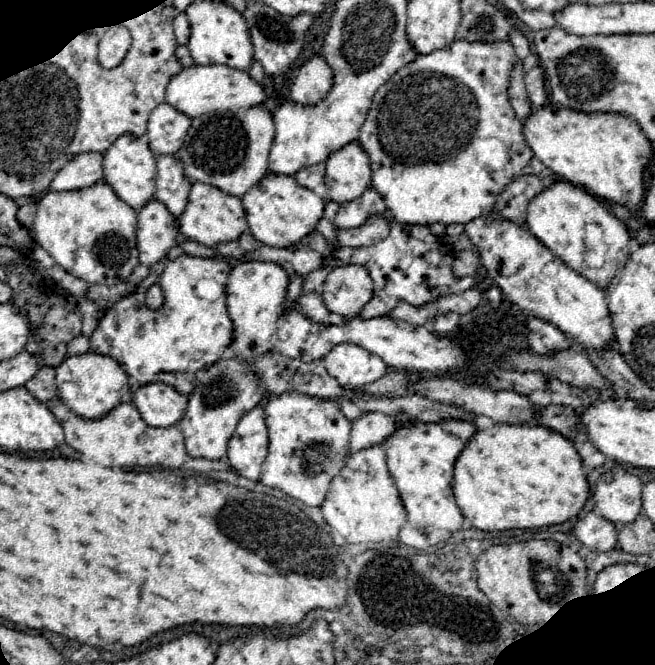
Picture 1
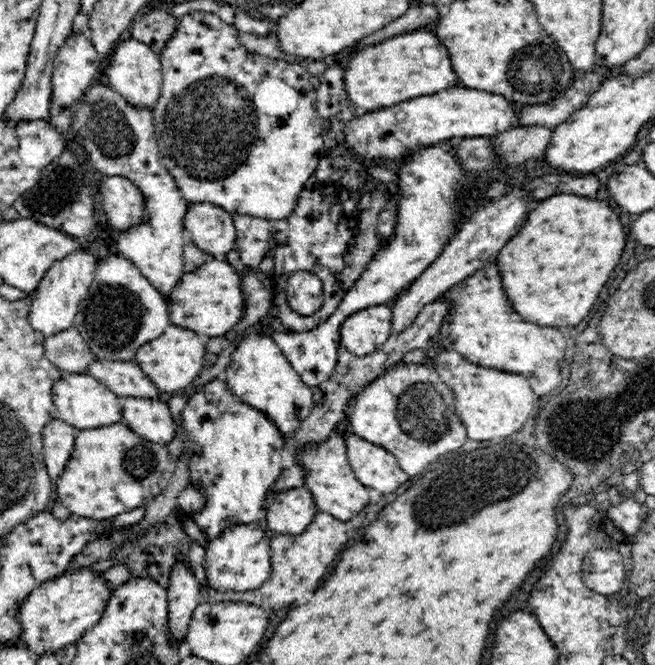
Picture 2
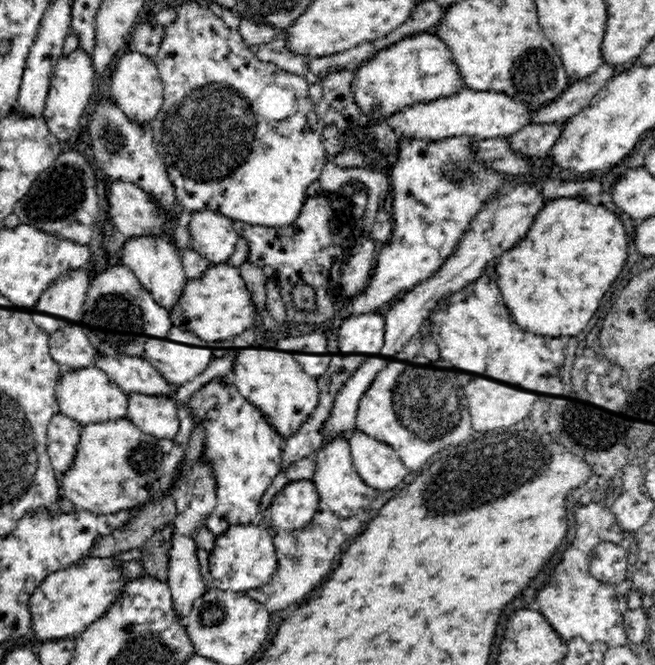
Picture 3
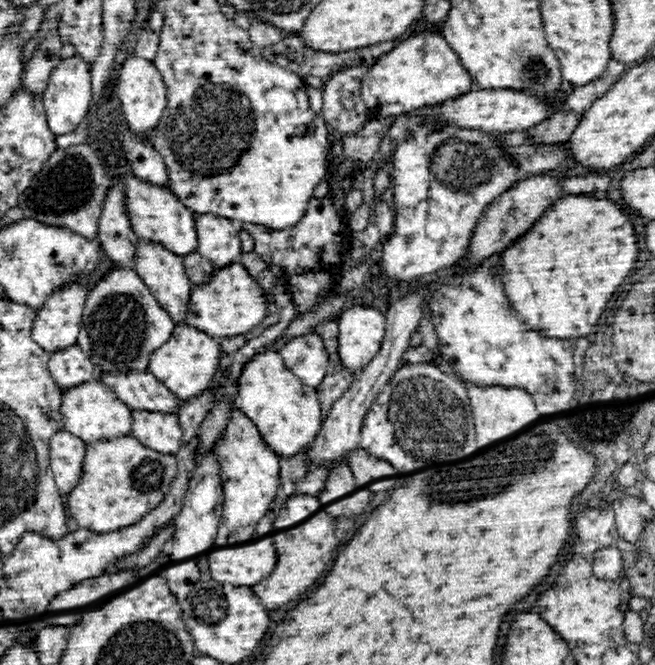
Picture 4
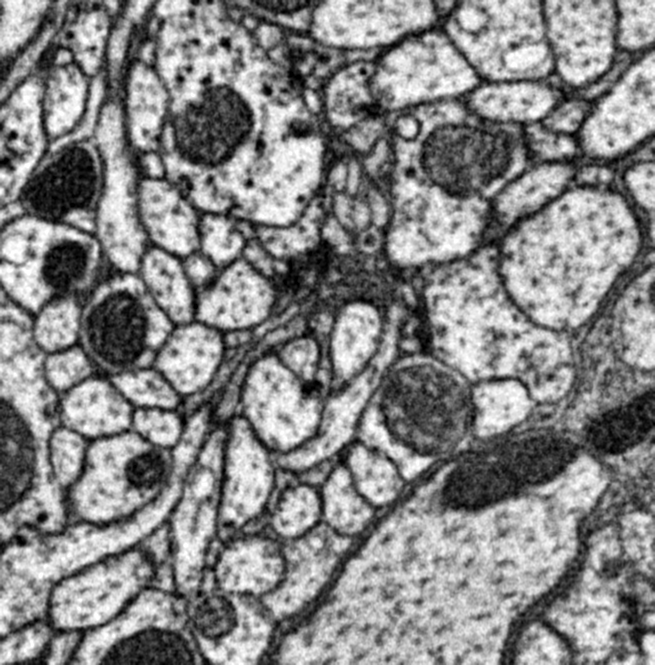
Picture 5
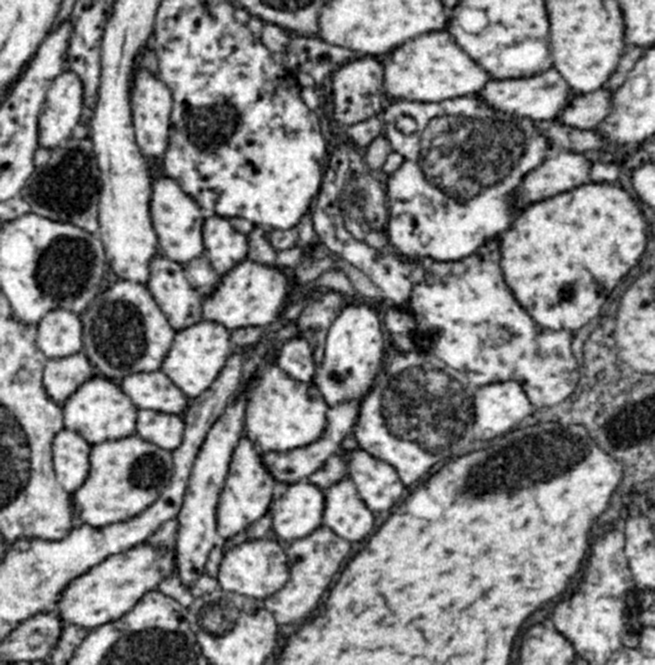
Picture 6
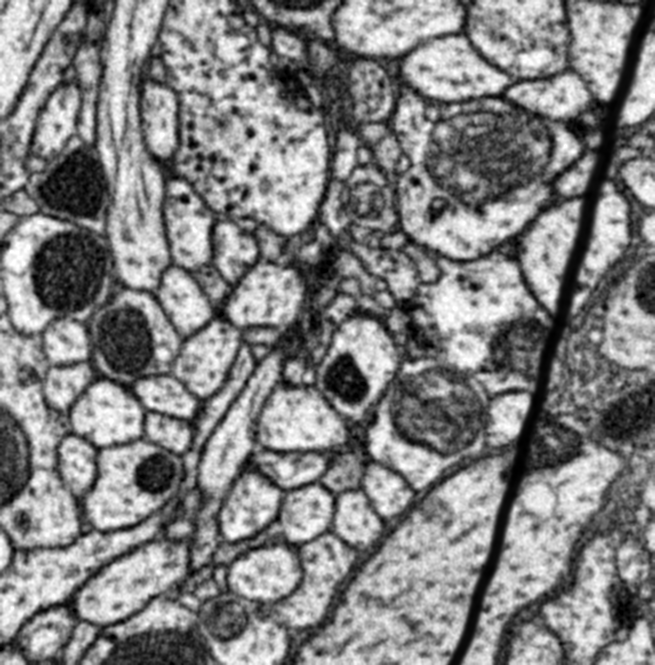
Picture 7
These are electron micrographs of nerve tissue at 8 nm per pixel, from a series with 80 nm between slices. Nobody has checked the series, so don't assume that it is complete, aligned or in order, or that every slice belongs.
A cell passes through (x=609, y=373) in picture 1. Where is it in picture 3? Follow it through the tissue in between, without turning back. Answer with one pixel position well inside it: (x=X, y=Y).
(x=573, y=100)

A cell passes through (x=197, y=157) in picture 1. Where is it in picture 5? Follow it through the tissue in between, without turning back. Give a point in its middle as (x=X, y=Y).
(x=122, y=328)

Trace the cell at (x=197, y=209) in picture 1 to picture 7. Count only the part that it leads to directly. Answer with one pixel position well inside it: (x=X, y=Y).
(x=206, y=357)

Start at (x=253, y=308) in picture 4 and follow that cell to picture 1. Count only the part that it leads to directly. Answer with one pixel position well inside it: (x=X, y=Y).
(x=280, y=212)

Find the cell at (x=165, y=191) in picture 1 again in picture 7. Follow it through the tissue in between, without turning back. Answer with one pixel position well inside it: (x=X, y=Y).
(x=163, y=395)

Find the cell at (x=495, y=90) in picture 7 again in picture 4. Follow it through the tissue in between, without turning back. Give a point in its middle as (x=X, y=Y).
(x=423, y=71)

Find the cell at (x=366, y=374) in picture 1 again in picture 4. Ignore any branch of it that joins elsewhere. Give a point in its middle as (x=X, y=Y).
(x=362, y=330)

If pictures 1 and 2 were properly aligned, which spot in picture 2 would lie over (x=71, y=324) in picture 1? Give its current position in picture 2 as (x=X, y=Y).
(x=173, y=537)

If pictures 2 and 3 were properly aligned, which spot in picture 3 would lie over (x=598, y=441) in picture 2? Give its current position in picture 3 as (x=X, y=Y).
(x=600, y=433)

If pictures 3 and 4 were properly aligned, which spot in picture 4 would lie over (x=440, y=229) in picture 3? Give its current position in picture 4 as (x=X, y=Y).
(x=444, y=225)

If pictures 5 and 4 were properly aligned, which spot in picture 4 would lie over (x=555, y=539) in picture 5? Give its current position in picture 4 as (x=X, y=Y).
(x=552, y=530)

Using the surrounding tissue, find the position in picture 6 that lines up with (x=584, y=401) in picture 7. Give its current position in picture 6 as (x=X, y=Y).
(x=601, y=406)

